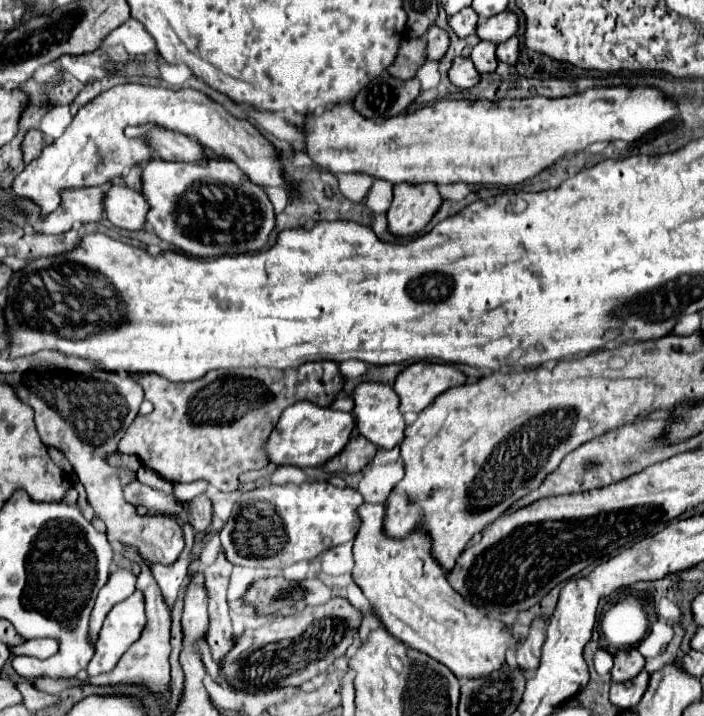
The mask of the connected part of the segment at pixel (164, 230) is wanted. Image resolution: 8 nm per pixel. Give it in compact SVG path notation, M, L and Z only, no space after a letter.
M211 158L205 166L191 162L149 160L141 164L141 192L113 184L105 192L105 216L111 224L141 230L147 222L155 234L195 258L219 258L261 250L275 228L275 212L265 190L249 180L231 160Z

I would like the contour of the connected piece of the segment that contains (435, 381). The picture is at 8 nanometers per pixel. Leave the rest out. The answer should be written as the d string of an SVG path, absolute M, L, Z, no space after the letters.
M413 362L395 378L393 390L399 396L399 410L421 412L439 394L449 388L465 384L465 374L451 364L441 362Z

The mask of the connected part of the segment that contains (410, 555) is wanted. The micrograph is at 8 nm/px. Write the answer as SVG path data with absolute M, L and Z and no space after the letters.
M363 502L357 508L359 514L359 528L353 542L353 556L355 556L355 568L353 568L353 580L363 590L365 598L369 600L371 612L385 624L385 630L401 640L405 646L419 650L433 660L445 664L457 678L477 678L487 676L489 672L501 668L505 662L505 652L517 644L517 640L505 630L503 622L489 618L481 614L477 606L465 604L453 588L449 588L449 582L445 580L443 568L435 560L431 552L431 540L425 528L415 528L405 538L391 538L383 530L383 516L385 516L385 504L369 504Z

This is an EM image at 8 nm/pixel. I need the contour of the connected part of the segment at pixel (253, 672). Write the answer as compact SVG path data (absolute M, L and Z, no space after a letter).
M331 598L319 606L305 606L297 616L267 622L255 630L245 630L233 638L233 648L219 664L219 676L227 680L233 690L241 692L269 692L287 686L301 686L303 682L333 668L335 660L345 656L355 644L363 614L353 608L347 598Z

